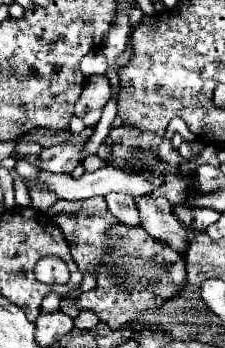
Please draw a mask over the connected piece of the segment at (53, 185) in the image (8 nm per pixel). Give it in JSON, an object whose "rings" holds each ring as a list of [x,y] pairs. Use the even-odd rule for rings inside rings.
{"rings":[[[103,166],[101,170],[95,170],[95,172],[85,172],[83,176],[79,178],[73,178],[69,174],[49,174],[49,172],[41,172],[37,176],[37,182],[47,190],[47,192],[53,192],[57,198],[63,198],[63,200],[89,200],[89,198],[95,198],[95,196],[107,196],[111,192],[121,192],[121,194],[129,194],[129,196],[145,196],[149,194],[151,190],[159,188],[161,186],[161,176],[151,176],[151,180],[145,180],[145,174],[141,172],[125,172],[125,170],[119,170],[119,168],[113,168],[113,166]]]}

